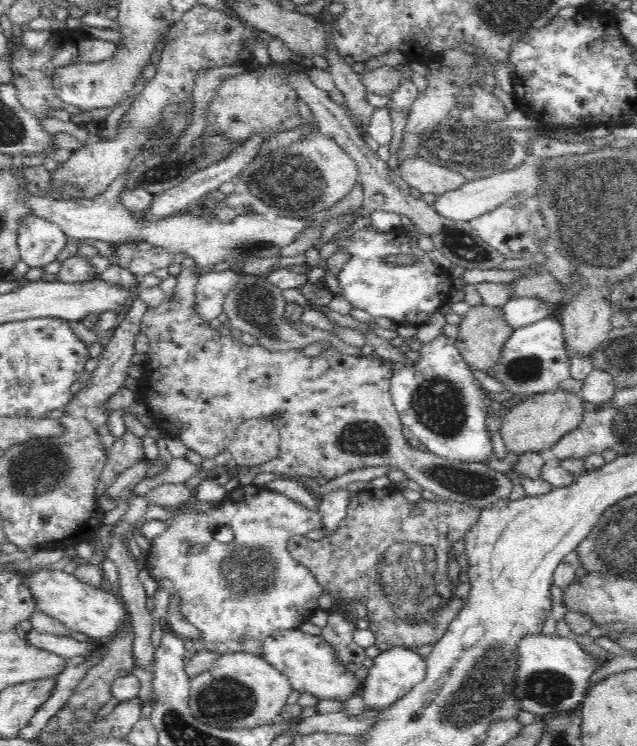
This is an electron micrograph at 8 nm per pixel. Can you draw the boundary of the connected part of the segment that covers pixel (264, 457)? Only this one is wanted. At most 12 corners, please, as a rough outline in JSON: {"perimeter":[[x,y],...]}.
{"perimeter":[[250,419],[228,450],[240,469],[274,460],[280,433],[268,419]]}

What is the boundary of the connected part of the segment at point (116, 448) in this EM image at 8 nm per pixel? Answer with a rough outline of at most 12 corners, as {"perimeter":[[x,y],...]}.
{"perimeter":[[128,428],[107,451],[95,490],[107,494],[127,468],[147,458]]}

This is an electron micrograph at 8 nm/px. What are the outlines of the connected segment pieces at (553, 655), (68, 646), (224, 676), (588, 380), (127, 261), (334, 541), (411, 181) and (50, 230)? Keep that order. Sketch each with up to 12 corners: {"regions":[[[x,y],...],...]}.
{"regions":[[[573,638],[518,645],[519,706],[538,717],[581,708],[606,661]],[[38,633],[26,639],[33,646],[68,660],[86,657],[101,646],[71,637]],[[219,656],[191,678],[192,714],[270,725],[293,691],[264,657]],[[594,368],[583,380],[582,398],[590,409],[612,400],[612,375]],[[147,242],[114,247],[117,265],[138,282],[173,264],[173,255]],[[394,484],[288,551],[366,604],[379,649],[436,645],[466,604],[448,553],[481,509]],[[417,156],[399,164],[412,188],[435,195],[467,180]],[[27,215],[18,234],[22,262],[42,268],[70,238],[56,224]]]}

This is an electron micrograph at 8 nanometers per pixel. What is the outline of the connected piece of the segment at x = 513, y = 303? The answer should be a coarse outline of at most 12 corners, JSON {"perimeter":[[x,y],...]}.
{"perimeter":[[512,298],[502,309],[515,329],[555,316],[554,305]]}

